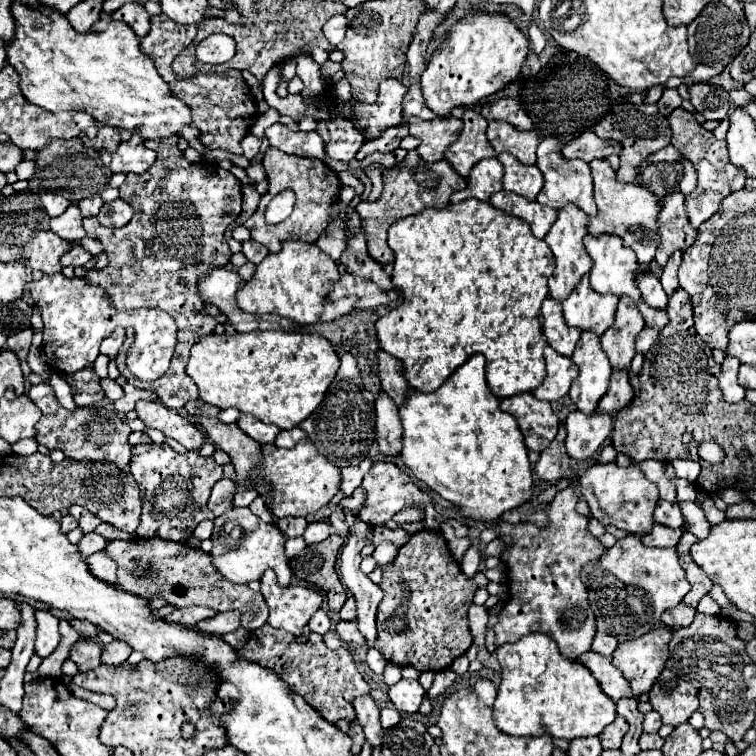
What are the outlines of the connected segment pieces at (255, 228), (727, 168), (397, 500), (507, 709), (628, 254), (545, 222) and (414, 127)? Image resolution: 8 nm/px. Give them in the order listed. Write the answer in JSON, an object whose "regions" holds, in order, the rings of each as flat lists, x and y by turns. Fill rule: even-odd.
{"regions":[[[267,148,262,164,265,168,267,181,269,184,268,193,260,200,257,212,245,222,245,226,251,230,251,238,261,242,263,246,269,248,269,252,279,252,281,244,285,240,299,240,299,242,317,242,317,238,325,232,325,228,333,222,333,212,331,212,331,202,335,204,341,192,341,182,335,170,331,170,325,162,321,160,309,160,309,158,299,158,285,154,277,148],[286,189,293,190,297,196,295,210,293,214,283,220,281,224,269,226,265,220,266,206,270,200,279,192]],[[677,108,667,120,669,120,671,132,673,132,671,144,681,152,683,158,693,162,693,166,697,170,697,188,689,196,685,196,685,206,687,206,687,214,689,214,691,226,697,228,719,210,721,200,727,194,745,188,745,178,747,176,743,176,743,170,735,168,729,162,727,142,725,140,717,140,711,132,707,132,701,124,697,124,697,120,693,118,691,112,687,112,683,108]],[[375,462,363,478,363,488,367,490,367,500,363,510,359,512,359,518,363,518,369,524,385,524,395,512,411,506,413,502,431,502,431,496,419,490,417,484,393,462]],[[485,606,469,608,469,626,473,644,479,648,482,663,490,656,498,659,503,674,493,706,495,726,509,736,551,736,563,740,597,736,617,716,615,704,603,694,599,682,591,672,577,660,569,660,559,654,559,648,547,634,527,634,515,644,507,643,498,647,493,654,485,648,487,634,487,610]],[[603,234,603,236,585,236,585,248,591,254,593,260,593,270,591,270,591,288,599,294,613,294,617,298,629,296,633,302,641,300,639,288,635,286,635,274,641,268,635,252,631,252,627,246,623,246,623,240,613,236,613,234]],[[497,192,491,198,491,206,497,210,503,210,515,218,525,220,531,226,531,232,535,238,545,238,547,230,553,226,557,212,549,206,541,206,537,202,527,202,525,198,519,198,509,192]],[[453,116,433,118,433,120,409,118,409,134,421,140,417,154,425,162,443,160,443,152,457,140,461,128,463,122]]]}

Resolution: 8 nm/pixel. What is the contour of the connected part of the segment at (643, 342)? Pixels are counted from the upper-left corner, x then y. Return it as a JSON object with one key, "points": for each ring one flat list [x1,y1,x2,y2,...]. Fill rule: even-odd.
{"points":[[643,328,643,332,637,334,637,352,643,352,647,354,647,350,653,346,653,342,657,340,657,330,655,328]]}

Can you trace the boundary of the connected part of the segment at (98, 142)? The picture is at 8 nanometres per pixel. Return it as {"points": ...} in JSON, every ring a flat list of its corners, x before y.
{"points":[[99,126,99,134,95,138,87,138,85,134,81,134,79,138,85,146,91,146,95,150,107,150,107,152,113,152,121,142,117,128,111,126]]}

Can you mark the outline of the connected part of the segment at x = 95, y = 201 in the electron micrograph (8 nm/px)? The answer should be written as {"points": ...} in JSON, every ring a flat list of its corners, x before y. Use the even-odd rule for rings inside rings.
{"points":[[95,194,95,196,91,196,91,198,79,200,77,206,79,206,79,210,81,210,83,216,97,216,97,214,99,214,99,208,103,206,103,200,101,200,99,194]]}

